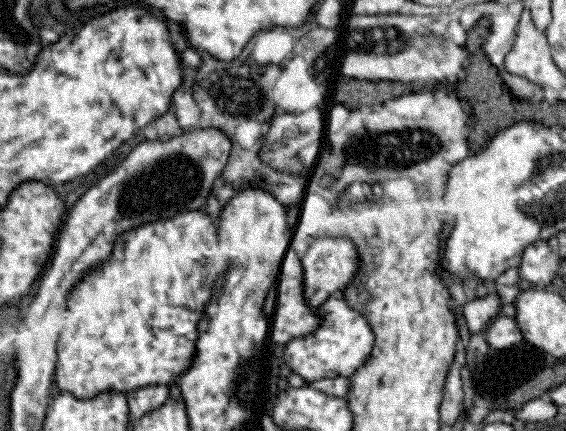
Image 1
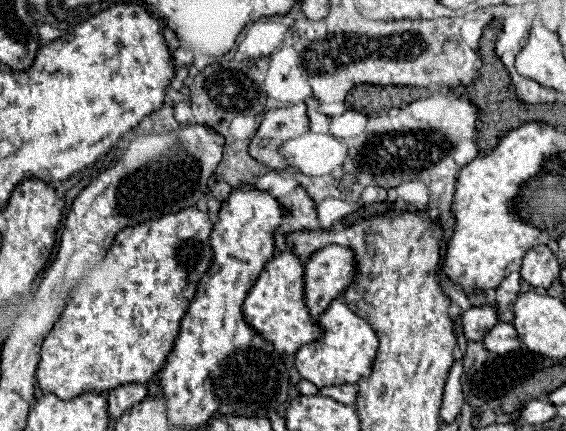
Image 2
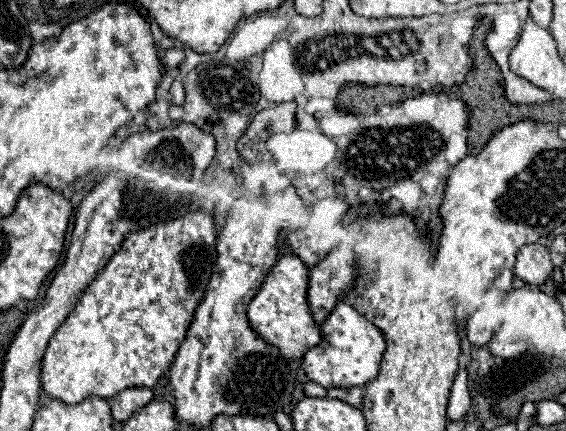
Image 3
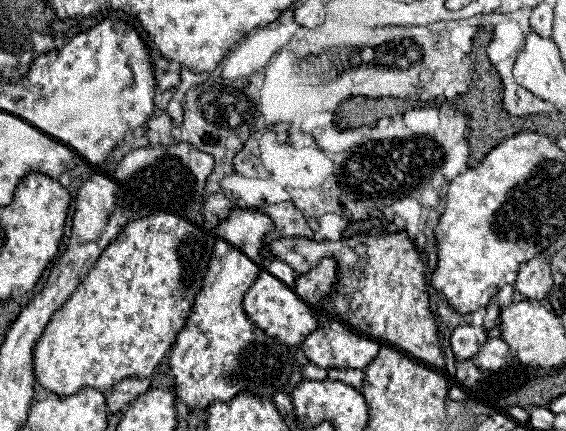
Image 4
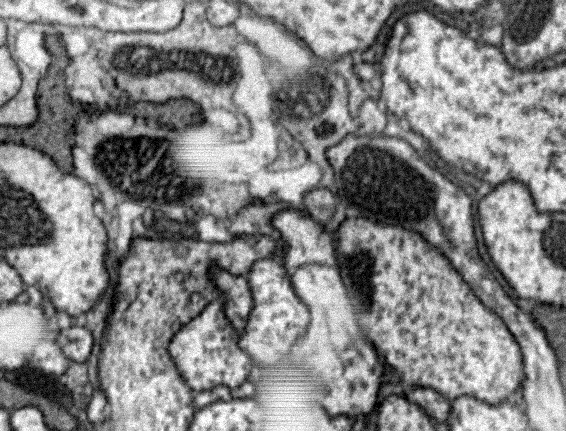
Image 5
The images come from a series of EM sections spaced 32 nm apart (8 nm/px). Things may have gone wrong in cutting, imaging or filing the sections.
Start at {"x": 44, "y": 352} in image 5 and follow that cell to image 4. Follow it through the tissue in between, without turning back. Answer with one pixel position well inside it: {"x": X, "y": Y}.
{"x": 495, "y": 356}

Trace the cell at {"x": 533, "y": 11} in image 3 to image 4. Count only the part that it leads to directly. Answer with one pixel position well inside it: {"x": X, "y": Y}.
{"x": 542, "y": 16}

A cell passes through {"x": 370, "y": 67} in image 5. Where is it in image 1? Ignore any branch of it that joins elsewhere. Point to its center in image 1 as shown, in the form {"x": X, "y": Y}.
{"x": 191, "y": 57}

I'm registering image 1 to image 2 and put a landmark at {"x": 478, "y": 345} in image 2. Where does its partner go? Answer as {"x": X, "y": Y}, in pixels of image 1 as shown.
{"x": 479, "y": 341}

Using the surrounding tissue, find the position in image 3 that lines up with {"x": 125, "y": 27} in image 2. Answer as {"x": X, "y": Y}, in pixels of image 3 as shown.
{"x": 118, "y": 24}

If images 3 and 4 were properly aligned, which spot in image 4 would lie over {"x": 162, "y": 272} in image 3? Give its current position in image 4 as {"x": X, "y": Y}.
{"x": 159, "y": 262}

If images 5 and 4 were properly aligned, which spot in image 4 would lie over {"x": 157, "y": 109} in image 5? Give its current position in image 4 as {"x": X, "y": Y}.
{"x": 378, "y": 108}

